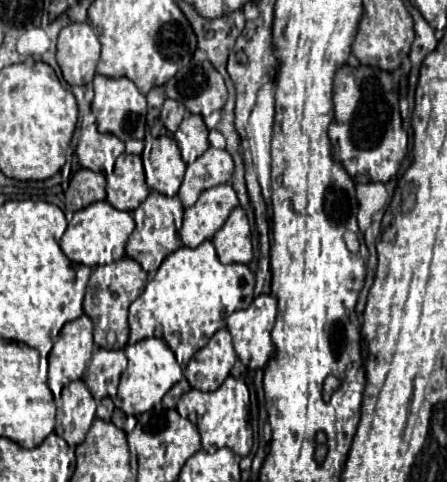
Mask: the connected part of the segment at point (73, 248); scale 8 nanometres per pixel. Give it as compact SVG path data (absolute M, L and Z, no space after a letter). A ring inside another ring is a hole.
M96 201L80 211L74 213L72 221L68 223L66 233L60 239L60 249L64 255L76 263L88 265L88 267L98 267L106 265L112 261L118 261L124 257L124 247L130 237L130 233L135 229L135 222L132 213L128 211L118 211L106 201Z

